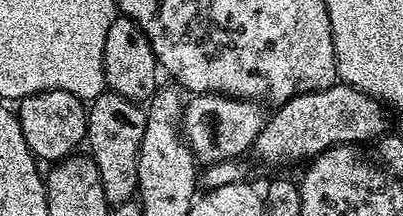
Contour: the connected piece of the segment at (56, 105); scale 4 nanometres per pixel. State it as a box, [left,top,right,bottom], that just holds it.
[16,89,87,163]

